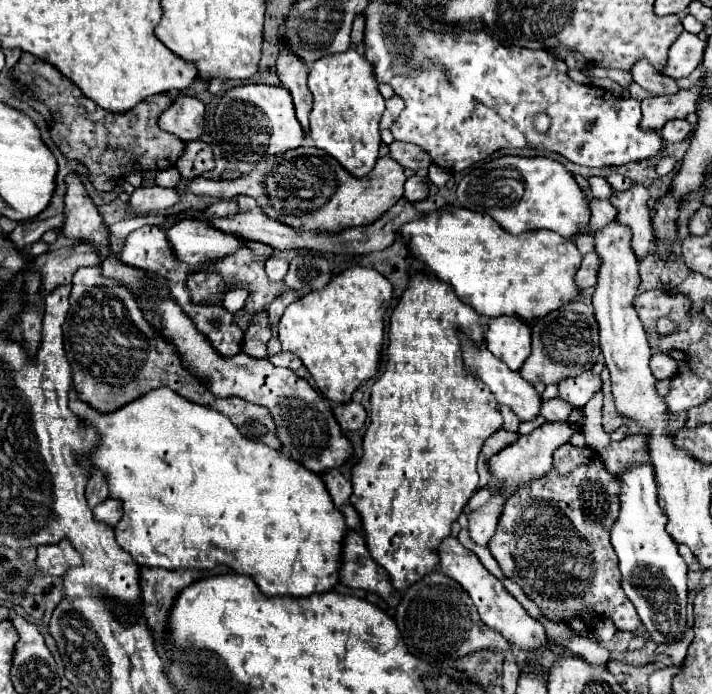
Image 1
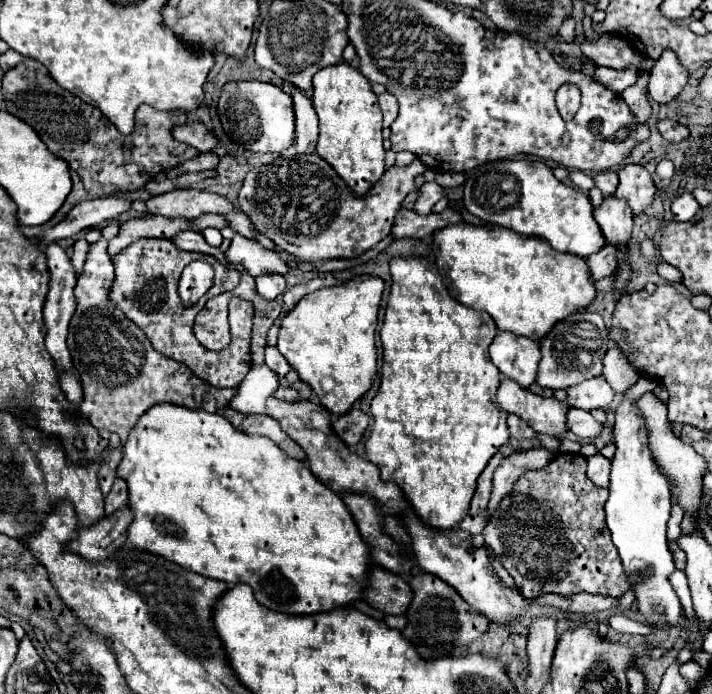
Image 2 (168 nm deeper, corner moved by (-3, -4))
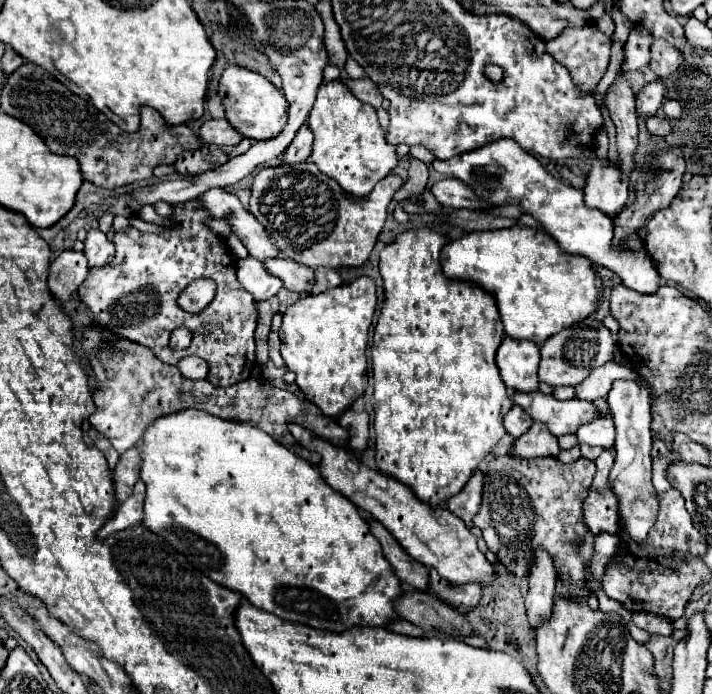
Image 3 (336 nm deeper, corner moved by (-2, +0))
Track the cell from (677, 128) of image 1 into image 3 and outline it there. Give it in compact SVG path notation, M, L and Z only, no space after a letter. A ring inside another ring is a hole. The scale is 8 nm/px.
M652 116L652 118L648 118L646 126L648 126L650 134L654 134L654 136L668 136L672 132L672 122L668 118Z

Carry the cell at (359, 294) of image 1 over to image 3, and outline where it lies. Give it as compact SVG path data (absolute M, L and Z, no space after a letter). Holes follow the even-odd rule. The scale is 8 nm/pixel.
M360 276L350 284L328 288L320 294L302 296L298 302L286 308L280 326L281 356L286 366L296 372L296 384L314 402L326 416L338 416L350 408L350 404L366 390L366 344L368 344L368 326L376 310L376 284L368 276Z

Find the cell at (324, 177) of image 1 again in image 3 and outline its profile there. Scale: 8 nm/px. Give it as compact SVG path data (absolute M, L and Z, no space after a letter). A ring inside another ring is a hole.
M314 162L286 164L260 168L252 184L250 212L266 228L274 244L294 262L318 268L318 266L360 266L368 260L378 234L386 222L386 210L392 196L400 190L404 180L398 174L388 174L374 190L362 198L348 196L340 184L324 176ZM276 194L290 196L288 206L276 206Z

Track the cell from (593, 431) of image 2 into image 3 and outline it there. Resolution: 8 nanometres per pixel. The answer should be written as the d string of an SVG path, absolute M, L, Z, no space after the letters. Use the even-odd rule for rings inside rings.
M610 416L596 418L592 424L582 424L576 432L578 440L590 446L602 446L602 448L612 448L614 446L614 424Z

